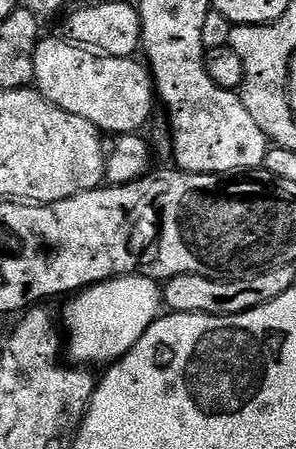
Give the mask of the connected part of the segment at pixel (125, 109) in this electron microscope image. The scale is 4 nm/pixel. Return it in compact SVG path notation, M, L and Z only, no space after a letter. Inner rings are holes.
M39 38L34 54L34 83L36 90L43 95L48 102L72 113L76 117L84 117L99 132L113 133L114 135L128 135L141 132L142 126L150 119L150 114L156 107L156 92L153 78L137 58L121 59L111 55L103 55L91 51L85 47L78 47L75 43L66 42L65 38L46 39Z

